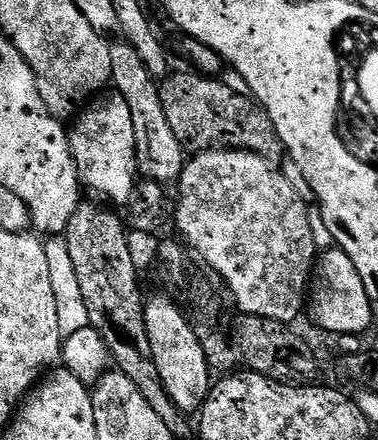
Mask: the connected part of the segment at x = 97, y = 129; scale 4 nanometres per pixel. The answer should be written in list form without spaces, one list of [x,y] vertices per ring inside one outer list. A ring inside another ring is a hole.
[[[115,92],[97,97],[91,104],[84,106],[71,123],[70,141],[72,159],[76,165],[76,173],[80,175],[83,189],[101,194],[96,195],[101,199],[109,198],[104,199],[109,203],[117,202],[112,203],[117,207],[127,207],[138,181],[134,116],[130,116],[130,104],[126,104],[126,100]]]

